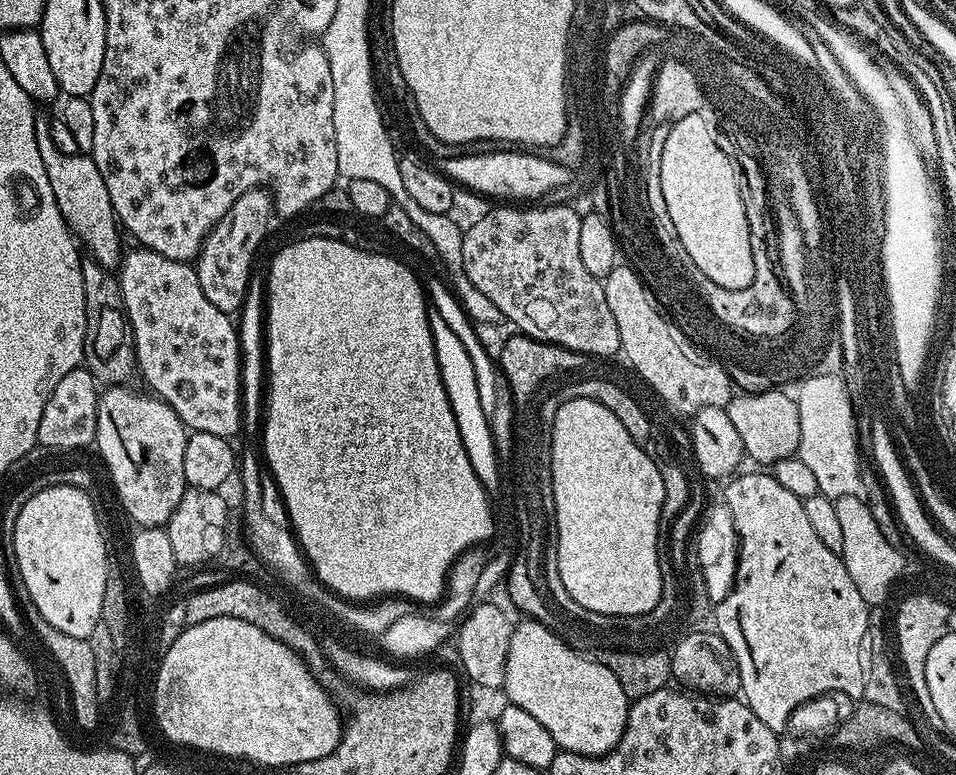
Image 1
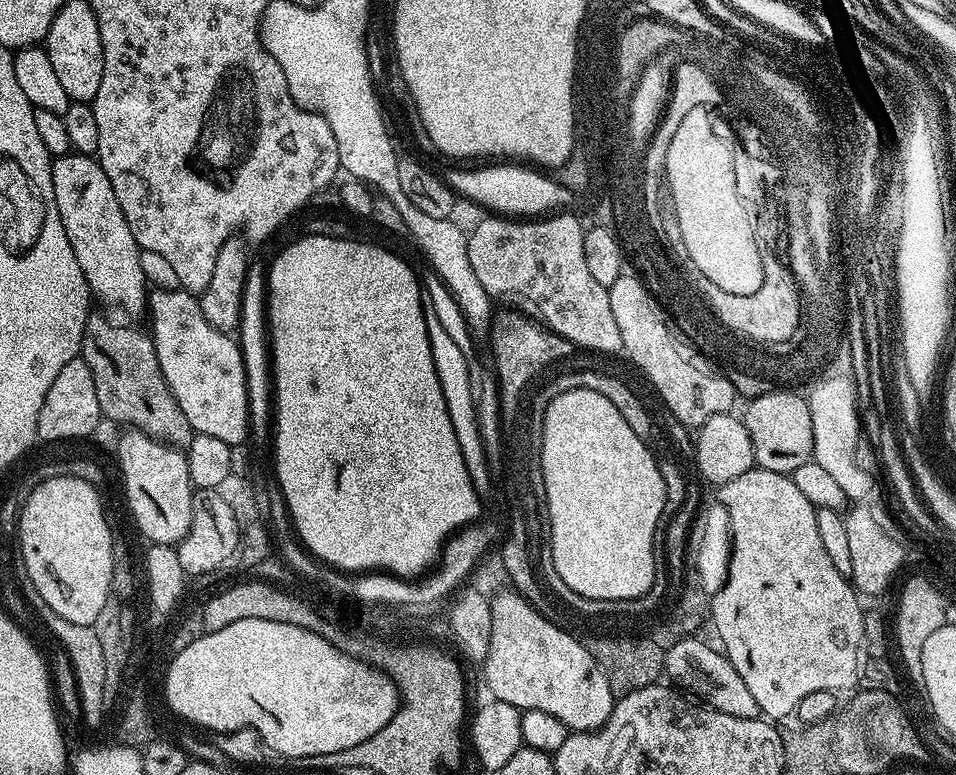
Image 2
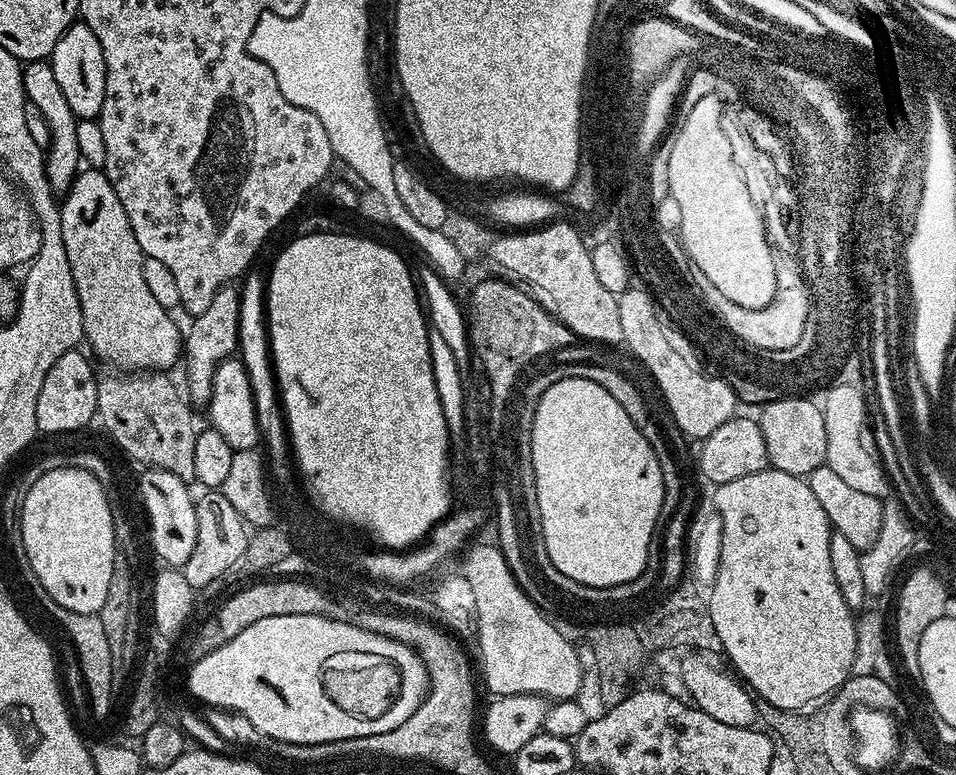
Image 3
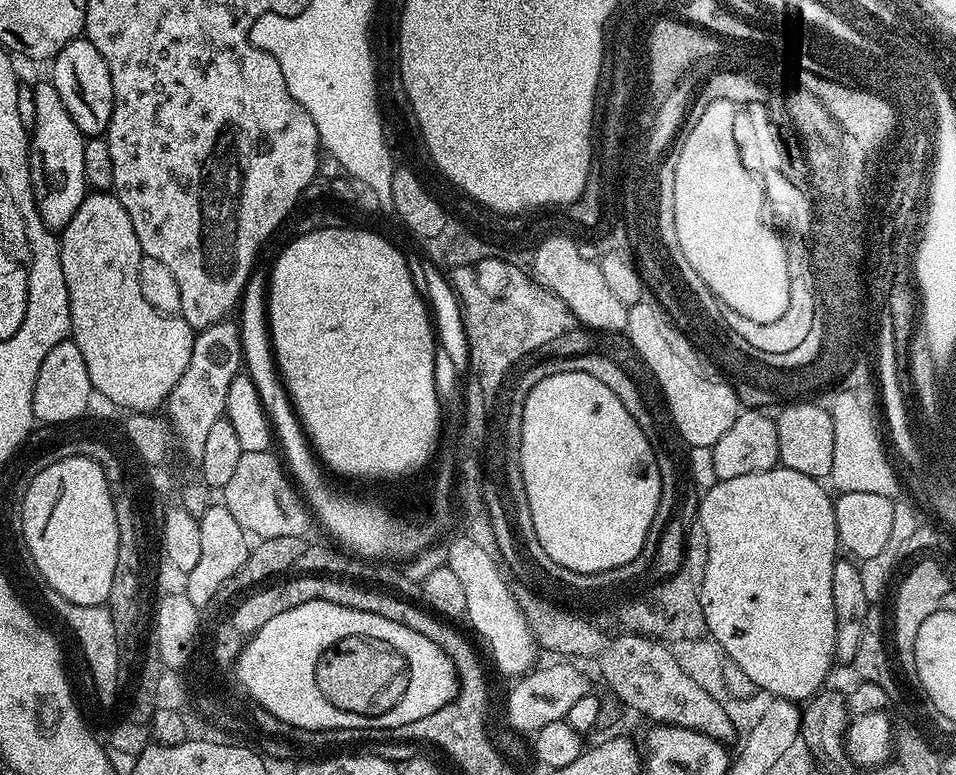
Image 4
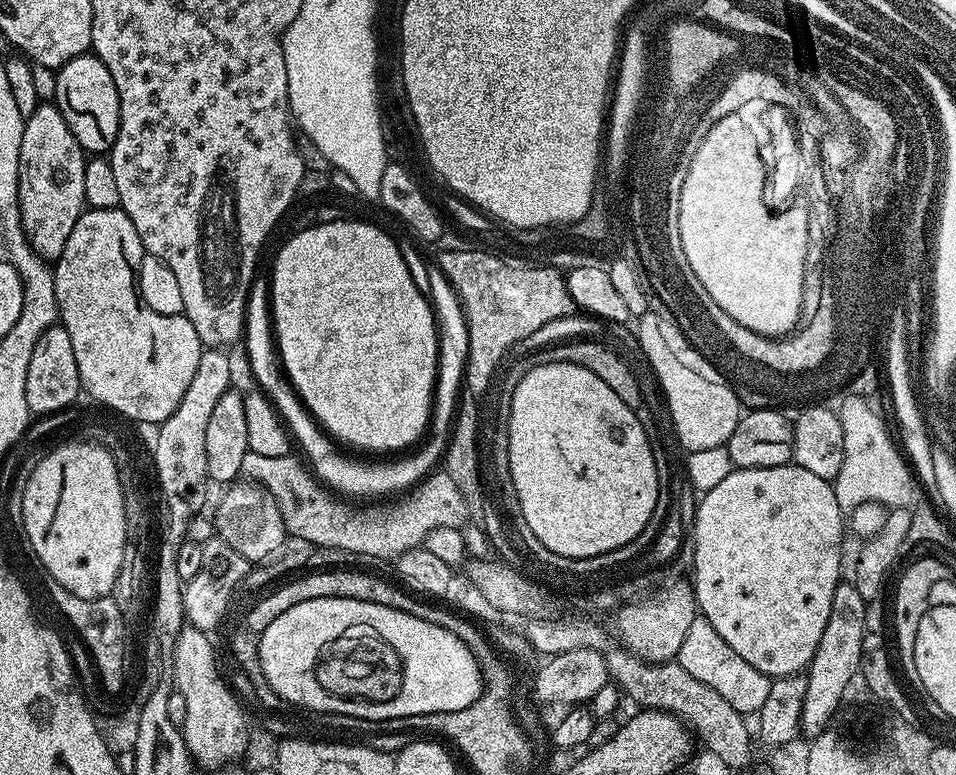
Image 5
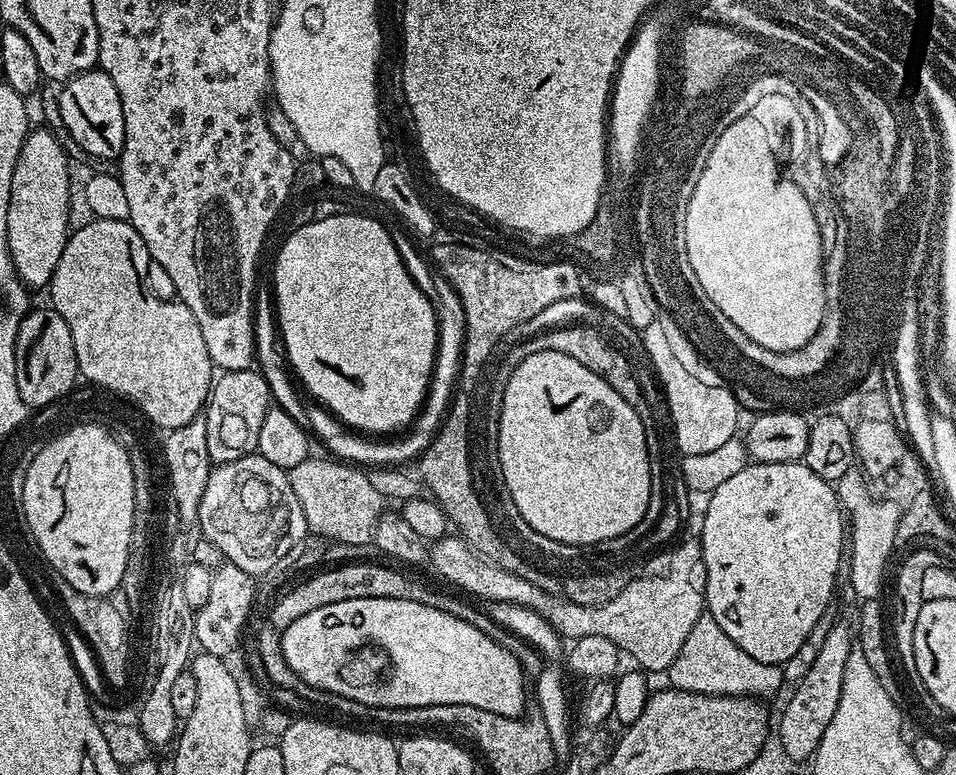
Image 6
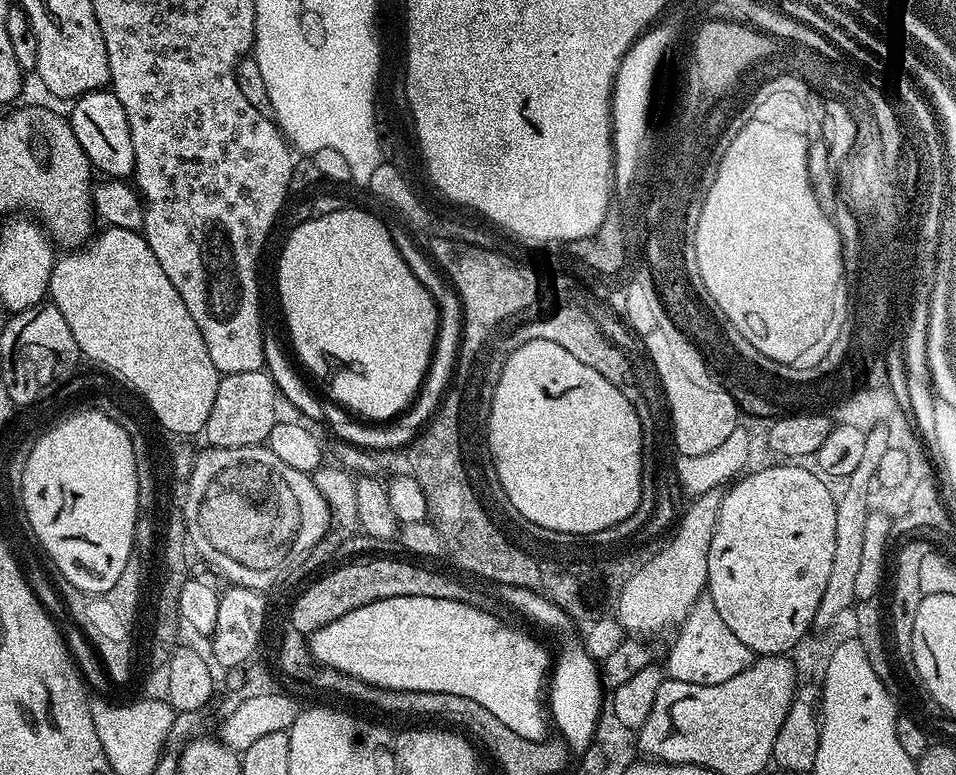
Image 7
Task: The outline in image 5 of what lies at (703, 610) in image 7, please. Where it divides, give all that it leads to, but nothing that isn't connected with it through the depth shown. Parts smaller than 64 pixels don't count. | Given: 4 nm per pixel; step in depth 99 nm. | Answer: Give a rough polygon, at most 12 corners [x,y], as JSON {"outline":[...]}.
{"outline":[[708,619],[690,624],[676,660],[743,716],[764,706],[771,677]]}

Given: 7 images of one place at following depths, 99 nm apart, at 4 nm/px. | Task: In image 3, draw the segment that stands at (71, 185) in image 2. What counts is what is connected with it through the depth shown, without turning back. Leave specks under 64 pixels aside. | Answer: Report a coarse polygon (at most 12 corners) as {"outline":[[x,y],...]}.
{"outline":[[99,167],[59,205],[97,361],[171,370],[182,328]]}

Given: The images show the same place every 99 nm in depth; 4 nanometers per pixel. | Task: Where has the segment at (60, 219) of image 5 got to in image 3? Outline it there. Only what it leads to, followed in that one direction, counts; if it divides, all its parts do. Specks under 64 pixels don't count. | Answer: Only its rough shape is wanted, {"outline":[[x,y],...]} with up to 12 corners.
{"outline":[[48,60],[25,63],[25,97],[46,118],[53,193],[82,168],[78,118]]}

